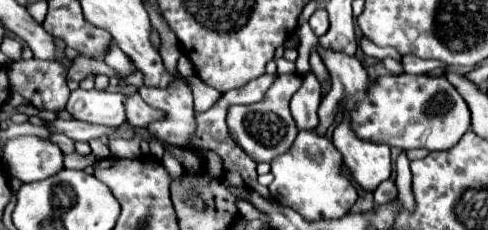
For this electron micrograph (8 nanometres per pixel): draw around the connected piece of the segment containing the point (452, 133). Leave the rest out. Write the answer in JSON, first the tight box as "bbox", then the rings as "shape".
{"bbox":[347,72,471,150],"shape":[[[407,72],[381,76],[371,84],[365,98],[347,104],[347,108],[355,112],[351,114],[351,122],[361,140],[385,142],[399,150],[447,150],[471,128],[469,106],[445,76]]]}

